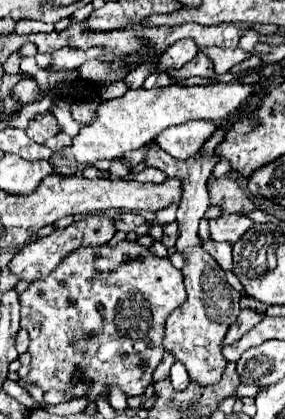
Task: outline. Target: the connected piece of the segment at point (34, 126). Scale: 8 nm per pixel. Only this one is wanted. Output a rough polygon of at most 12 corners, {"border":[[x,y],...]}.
{"border":[[40,114],[26,128],[30,140],[44,144],[58,134],[54,114]]}

